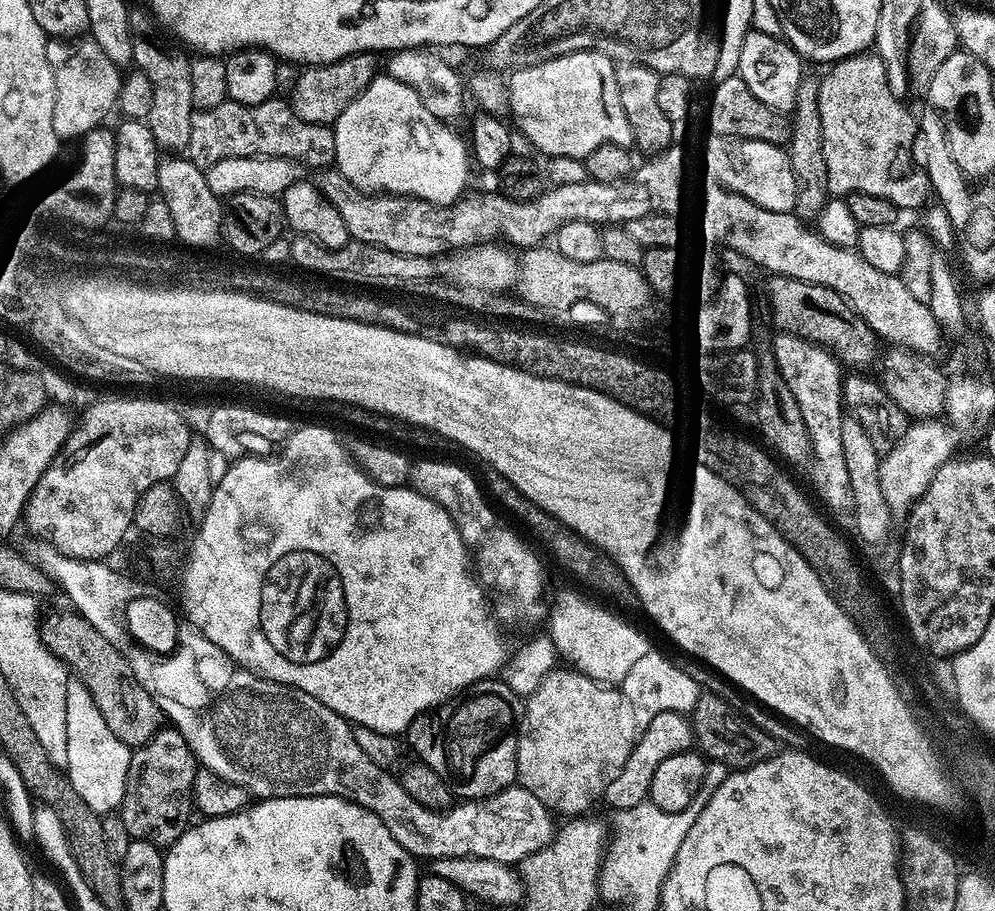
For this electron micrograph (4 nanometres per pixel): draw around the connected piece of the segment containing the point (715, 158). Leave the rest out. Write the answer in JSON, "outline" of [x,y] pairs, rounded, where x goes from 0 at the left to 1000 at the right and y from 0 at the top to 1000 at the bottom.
{"outline":[[[713,148],[708,158],[708,180],[713,190],[732,206],[757,220],[775,233],[796,233],[802,221],[802,190],[791,166],[769,154],[748,154],[744,149]]]}

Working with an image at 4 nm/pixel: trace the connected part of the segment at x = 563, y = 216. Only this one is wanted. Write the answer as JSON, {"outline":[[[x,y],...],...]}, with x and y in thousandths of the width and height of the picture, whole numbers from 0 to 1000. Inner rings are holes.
{"outline":[[[672,160],[667,167],[658,168],[652,175],[655,176],[652,180],[647,180],[644,184],[642,181],[634,193],[620,202],[606,202],[600,198],[590,196],[586,202],[551,206],[535,220],[518,218],[508,213],[497,215],[494,211],[478,211],[475,215],[467,213],[452,225],[439,226],[427,220],[420,220],[417,215],[368,212],[351,200],[341,187],[330,187],[325,190],[324,210],[338,227],[340,235],[344,235],[344,244],[348,244],[348,252],[353,262],[362,263],[365,268],[384,270],[400,279],[440,282],[455,274],[469,274],[476,268],[489,268],[499,261],[510,267],[519,267],[525,273],[538,272],[546,269],[550,265],[547,262],[550,259],[552,262],[564,246],[577,241],[593,244],[600,248],[621,248],[637,239],[655,236],[651,228],[667,228],[663,236],[675,237],[675,228],[679,228],[679,215],[683,215],[683,206],[679,206],[679,202],[683,202],[683,193],[687,193],[687,186],[693,182],[690,169],[679,161]]]}

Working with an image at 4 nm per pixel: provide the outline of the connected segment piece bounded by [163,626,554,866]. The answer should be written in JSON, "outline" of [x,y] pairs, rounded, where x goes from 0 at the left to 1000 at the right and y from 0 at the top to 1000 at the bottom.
{"outline":[[[186,688],[183,698],[184,701],[180,704],[176,715],[164,721],[169,733],[185,724],[185,729],[181,729],[181,733],[173,733],[173,742],[169,742],[169,746],[173,746],[173,760],[181,755],[177,746],[181,746],[181,742],[189,742],[185,733],[193,733],[193,742],[197,742],[193,760],[197,760],[197,755],[205,760],[205,768],[197,768],[201,777],[193,777],[193,782],[197,782],[201,790],[189,790],[189,804],[184,804],[183,810],[187,810],[198,835],[204,842],[215,845],[215,850],[227,854],[227,858],[243,863],[261,878],[296,874],[339,874],[351,878],[381,896],[388,911],[396,915],[399,924],[415,942],[427,940],[427,945],[430,946],[440,942],[479,940],[519,951],[530,939],[537,937],[554,925],[557,917],[556,892],[533,867],[522,863],[506,865],[494,874],[486,875],[485,878],[466,878],[459,881],[451,887],[448,894],[433,891],[431,887],[425,887],[420,880],[416,880],[412,872],[408,872],[401,855],[397,851],[393,852],[393,846],[372,834],[357,813],[355,796],[336,784],[336,779],[324,775],[320,766],[312,766],[312,762],[304,762],[304,757],[274,746],[265,746],[253,738],[248,738],[234,727],[222,711],[213,711],[205,716],[207,704],[200,689]]]}

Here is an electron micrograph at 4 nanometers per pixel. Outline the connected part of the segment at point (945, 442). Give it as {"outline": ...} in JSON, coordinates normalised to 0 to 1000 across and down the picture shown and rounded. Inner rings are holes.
{"outline":[[[929,459],[918,465],[921,467],[884,506],[884,536],[889,546],[896,551],[906,549],[914,555],[928,546],[945,514],[962,499],[961,486],[967,483],[966,475],[945,459]]]}

